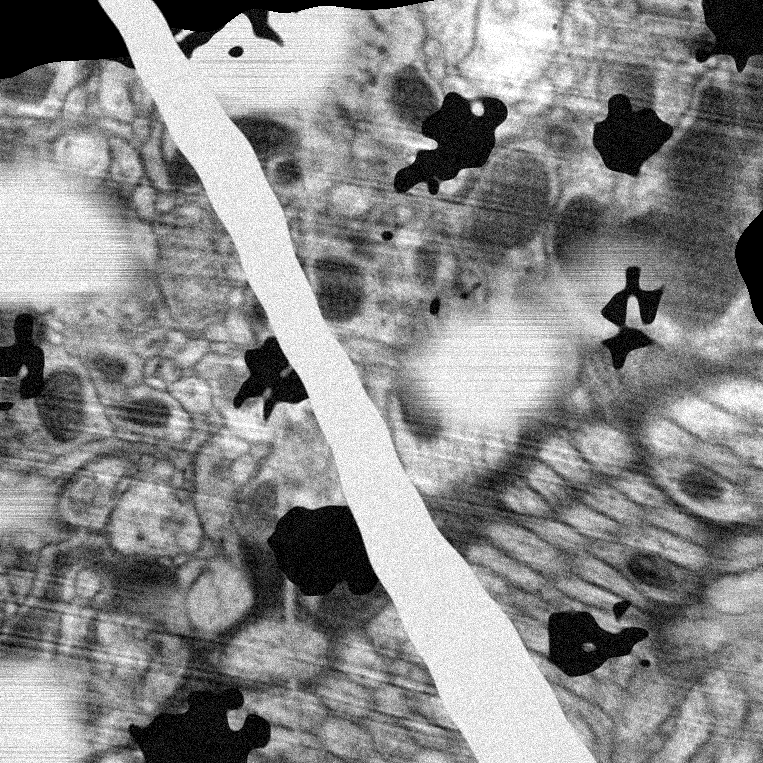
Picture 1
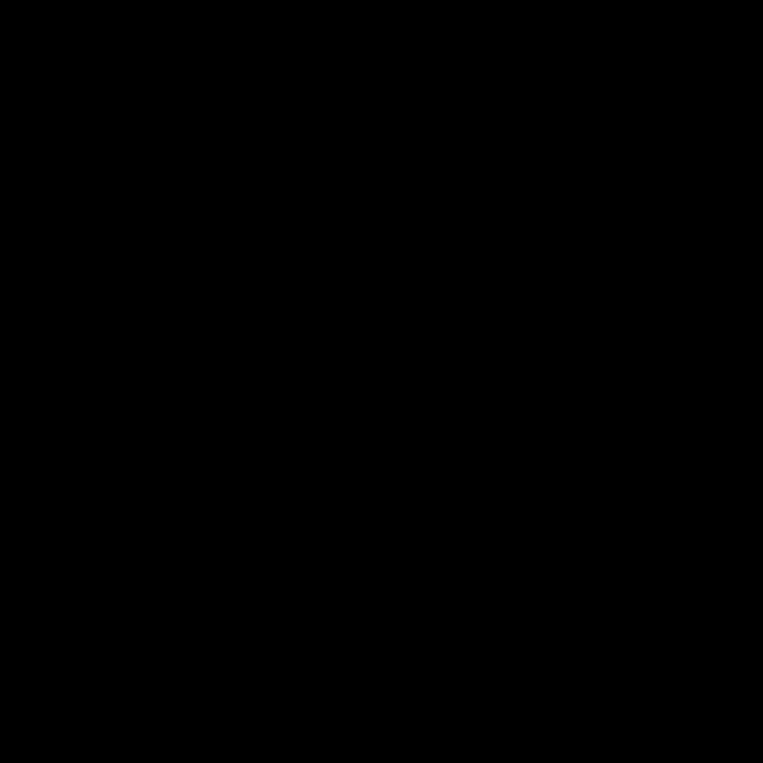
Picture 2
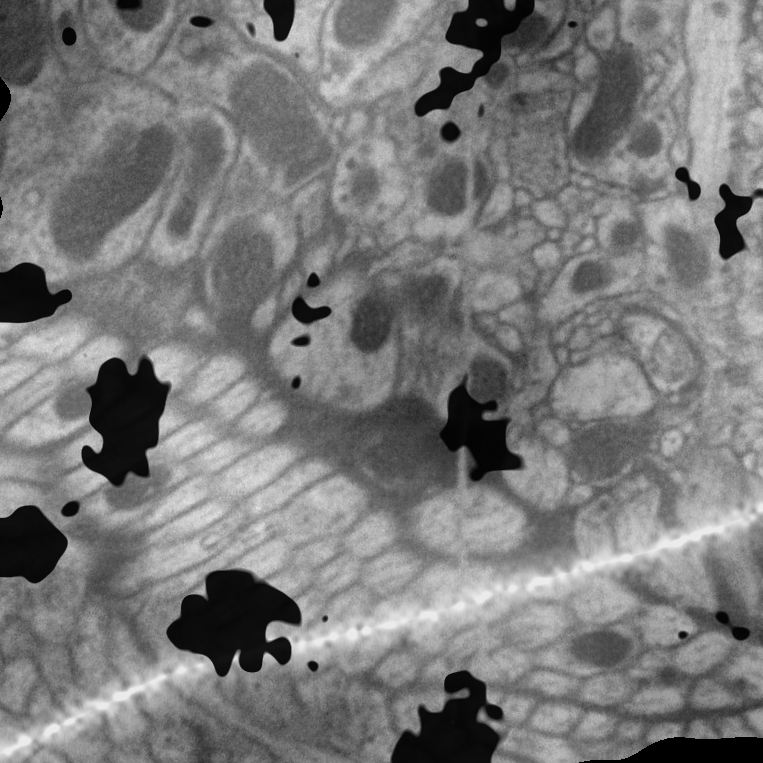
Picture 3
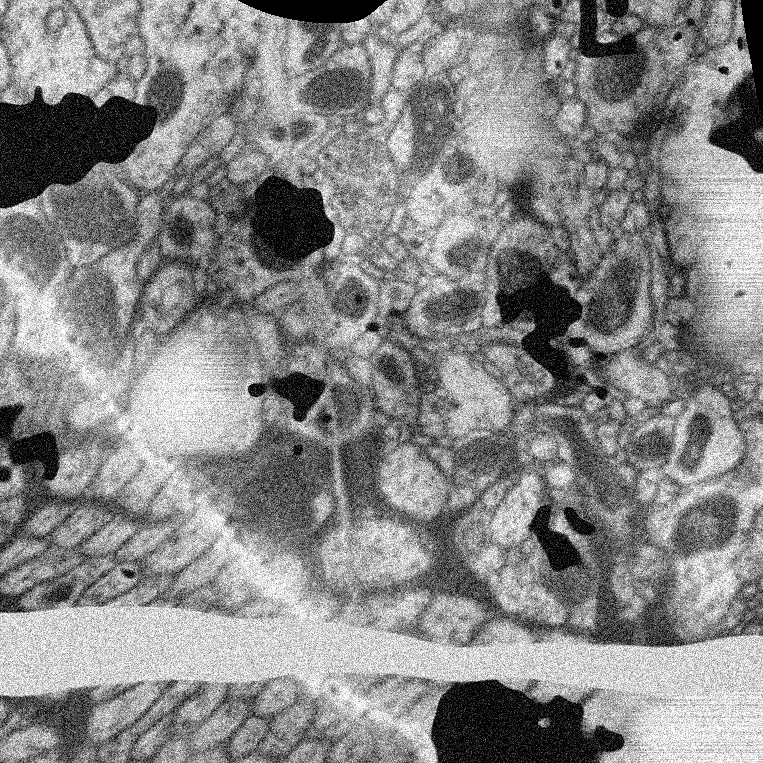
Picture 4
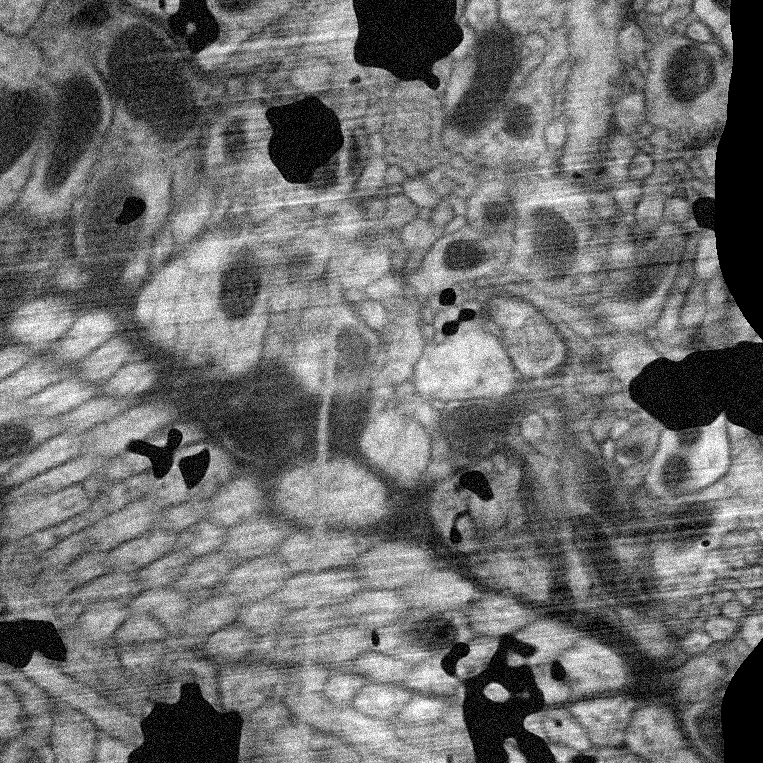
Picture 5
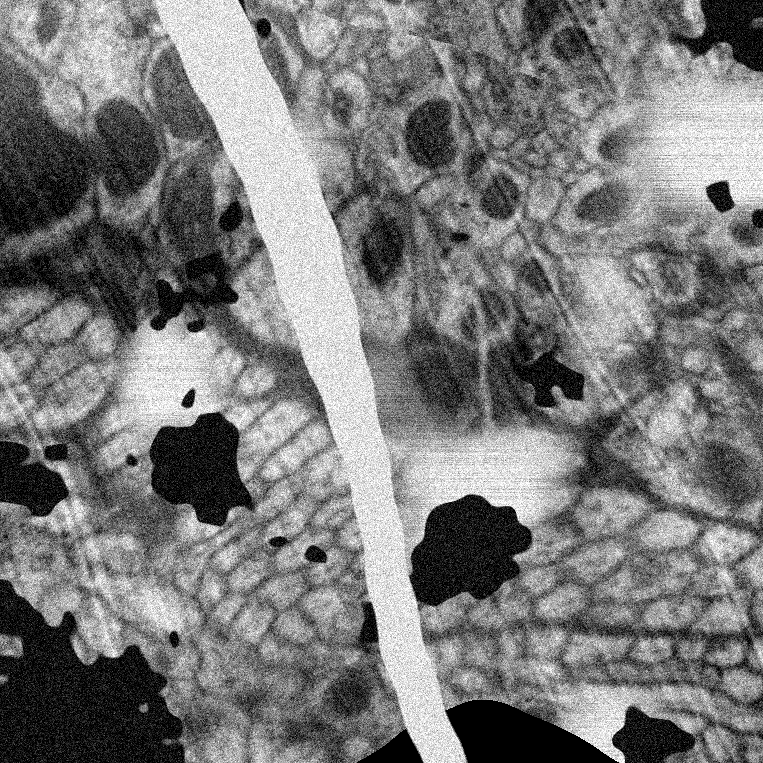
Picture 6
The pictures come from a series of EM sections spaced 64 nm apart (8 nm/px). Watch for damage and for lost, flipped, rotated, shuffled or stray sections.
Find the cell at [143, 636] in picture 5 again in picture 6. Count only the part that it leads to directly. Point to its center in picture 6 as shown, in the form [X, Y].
[292, 623]

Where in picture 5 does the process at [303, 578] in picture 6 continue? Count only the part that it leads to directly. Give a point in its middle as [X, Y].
[112, 586]

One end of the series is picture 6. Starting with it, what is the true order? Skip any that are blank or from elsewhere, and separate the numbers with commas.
6, 4, 1, 5, 3

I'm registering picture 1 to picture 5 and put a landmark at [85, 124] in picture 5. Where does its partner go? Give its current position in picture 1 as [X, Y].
[569, 251]

